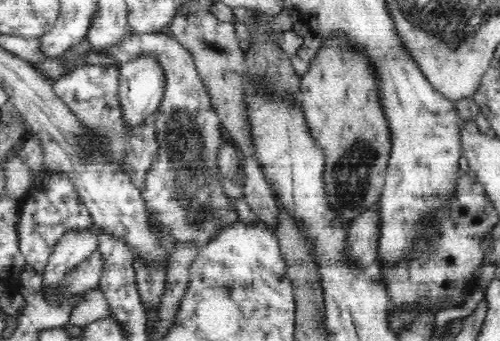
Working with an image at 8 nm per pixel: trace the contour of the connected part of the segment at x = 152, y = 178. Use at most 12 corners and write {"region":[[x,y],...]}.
{"region":[[174,37],[107,47],[150,55],[166,89],[140,194],[172,240],[201,248],[240,217],[215,155],[222,123]]}

